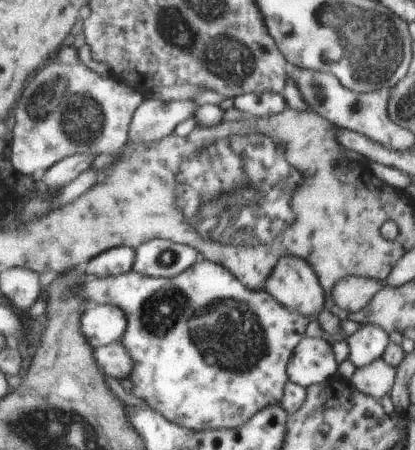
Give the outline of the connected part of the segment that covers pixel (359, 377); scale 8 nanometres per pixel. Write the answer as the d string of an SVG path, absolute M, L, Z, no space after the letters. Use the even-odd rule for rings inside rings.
M379 358L369 367L358 368L352 376L353 384L359 392L379 401L383 396L392 394L399 368L387 364L384 358Z

